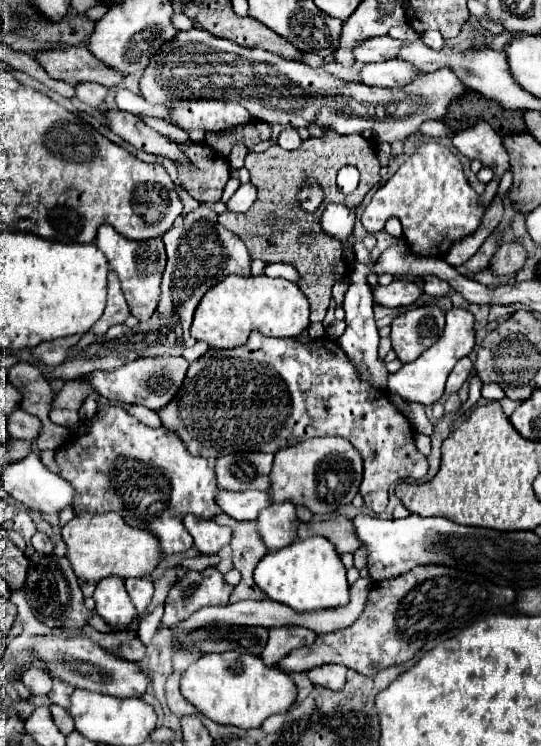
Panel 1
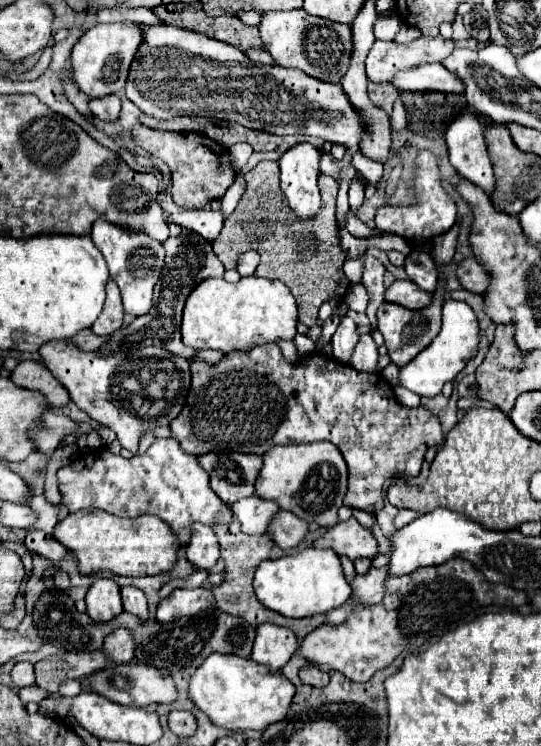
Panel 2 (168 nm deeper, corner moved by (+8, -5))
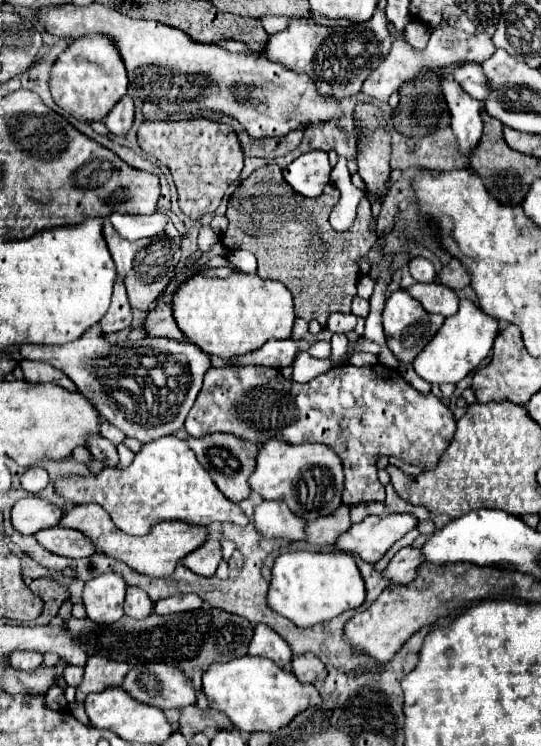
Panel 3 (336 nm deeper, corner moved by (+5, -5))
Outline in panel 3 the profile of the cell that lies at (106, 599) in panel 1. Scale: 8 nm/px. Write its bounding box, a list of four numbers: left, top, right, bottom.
[83,573,127,625]

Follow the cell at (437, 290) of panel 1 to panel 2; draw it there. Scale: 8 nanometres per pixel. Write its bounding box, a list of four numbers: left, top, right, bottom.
[404,251,438,291]

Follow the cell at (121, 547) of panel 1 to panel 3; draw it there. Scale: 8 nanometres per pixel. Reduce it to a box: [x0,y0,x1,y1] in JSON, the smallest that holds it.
[59,503,207,579]

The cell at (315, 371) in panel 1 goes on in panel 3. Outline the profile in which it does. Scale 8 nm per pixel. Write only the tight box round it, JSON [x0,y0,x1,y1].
[185,365,455,507]

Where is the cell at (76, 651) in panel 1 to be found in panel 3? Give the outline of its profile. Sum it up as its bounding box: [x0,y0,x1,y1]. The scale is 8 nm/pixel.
[121,663,197,711]

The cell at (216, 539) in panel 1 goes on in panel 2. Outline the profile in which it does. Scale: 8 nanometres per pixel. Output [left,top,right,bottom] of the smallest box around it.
[186,523,220,571]

